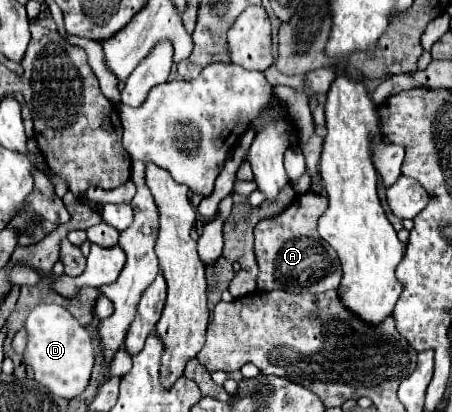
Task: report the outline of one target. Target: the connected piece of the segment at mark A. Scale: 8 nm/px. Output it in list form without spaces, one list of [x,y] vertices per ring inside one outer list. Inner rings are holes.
[[[303,194],[293,200],[279,216],[265,218],[255,226],[255,258],[259,264],[257,288],[263,292],[285,290],[291,294],[319,294],[339,288],[341,264],[337,252],[317,234],[317,220],[327,208],[327,198]]]

